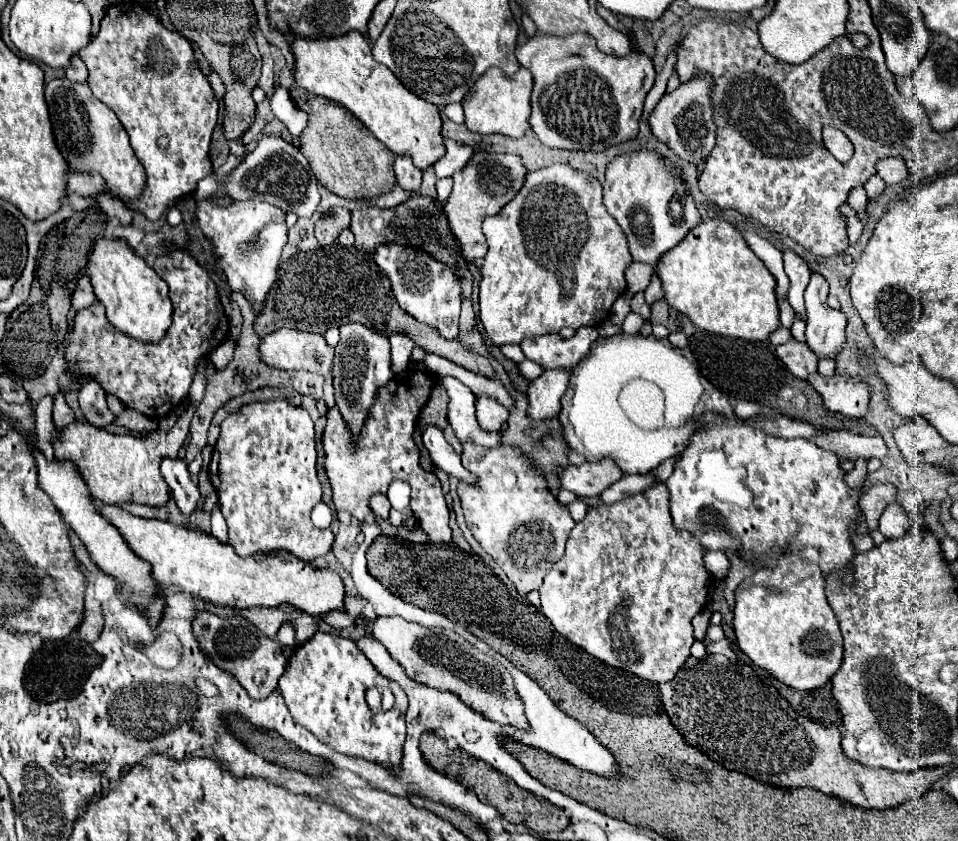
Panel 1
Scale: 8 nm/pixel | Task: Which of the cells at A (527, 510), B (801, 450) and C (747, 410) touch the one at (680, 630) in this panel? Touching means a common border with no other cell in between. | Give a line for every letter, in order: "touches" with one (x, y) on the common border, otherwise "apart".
A: touches (559, 558)
B: touches (676, 527)
C: apart

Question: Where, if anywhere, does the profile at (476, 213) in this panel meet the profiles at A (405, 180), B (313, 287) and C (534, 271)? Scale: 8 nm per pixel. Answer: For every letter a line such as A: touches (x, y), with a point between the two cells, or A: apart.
A: apart
B: apart
C: touches (497, 213)

